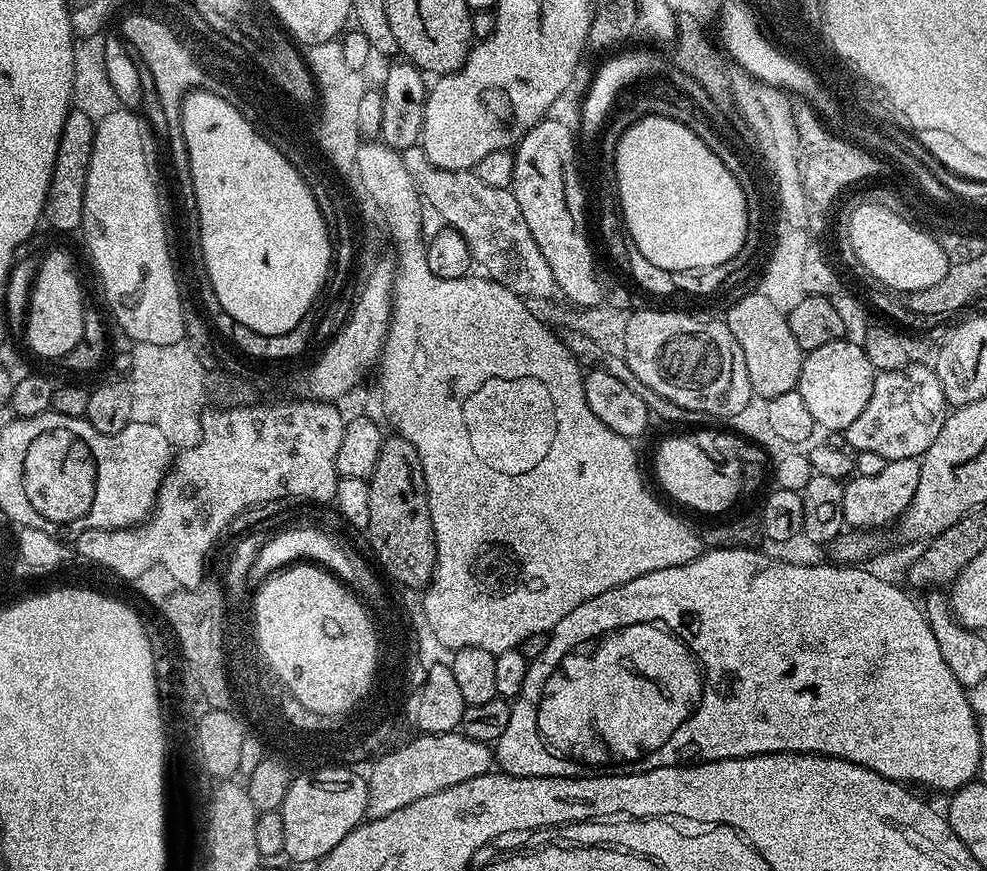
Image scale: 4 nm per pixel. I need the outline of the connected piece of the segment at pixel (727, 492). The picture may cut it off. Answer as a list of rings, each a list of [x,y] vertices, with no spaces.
[[[672,436],[669,440],[664,440],[656,448],[656,476],[660,479],[660,484],[677,500],[680,504],[685,504],[688,508],[693,508],[696,512],[724,512],[736,500],[736,495],[741,495],[742,480],[739,475],[731,476],[728,472],[723,472],[721,465],[710,454],[705,454],[703,450],[698,450],[695,439],[684,436]]]

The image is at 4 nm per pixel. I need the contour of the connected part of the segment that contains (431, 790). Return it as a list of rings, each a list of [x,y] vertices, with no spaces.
[[[459,730],[442,734],[416,734],[407,742],[393,747],[393,752],[380,756],[372,773],[367,773],[368,805],[364,811],[370,820],[386,818],[418,798],[438,794],[438,790],[450,790],[458,782],[470,782],[470,778],[487,776],[494,768],[494,752],[489,745],[466,738]]]

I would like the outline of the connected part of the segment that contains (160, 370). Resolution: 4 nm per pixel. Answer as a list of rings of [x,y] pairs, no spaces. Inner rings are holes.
[[[147,344],[136,352],[133,367],[133,384],[128,387],[133,420],[158,426],[173,449],[193,448],[202,434],[206,383],[202,369],[191,352],[185,347],[159,348]]]

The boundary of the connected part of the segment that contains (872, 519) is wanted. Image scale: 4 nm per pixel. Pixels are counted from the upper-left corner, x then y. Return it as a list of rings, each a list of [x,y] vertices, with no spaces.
[[[910,457],[885,462],[879,474],[853,475],[844,484],[842,494],[845,525],[852,530],[881,530],[880,528],[886,527],[887,524],[895,525],[910,506],[914,490],[918,490],[919,473],[919,459]]]

